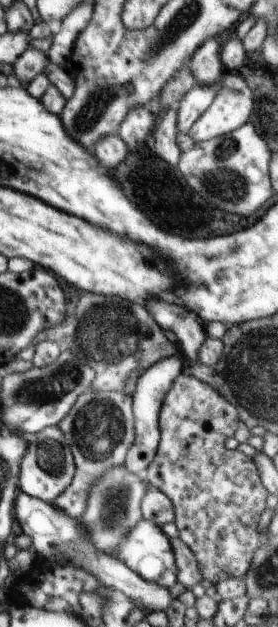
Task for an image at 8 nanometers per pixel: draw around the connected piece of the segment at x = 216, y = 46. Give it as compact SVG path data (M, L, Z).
M216 37L208 38L206 42L202 42L202 46L198 46L188 63L197 84L216 85L218 89L225 73L224 66L221 63L220 50L221 45Z

